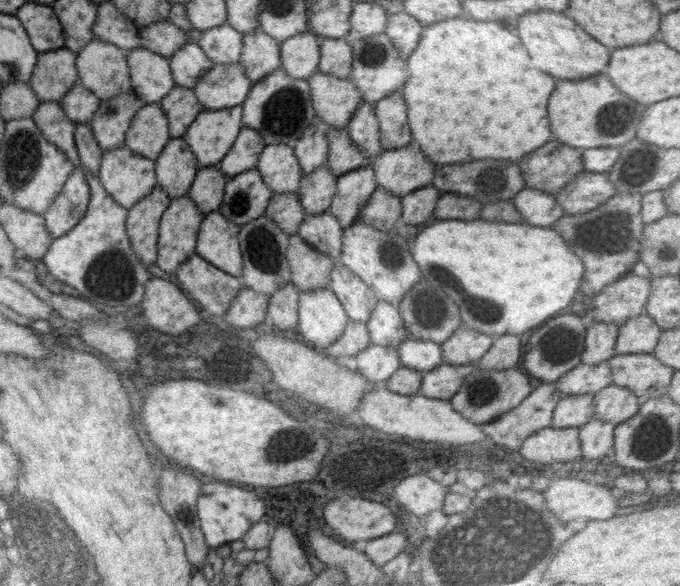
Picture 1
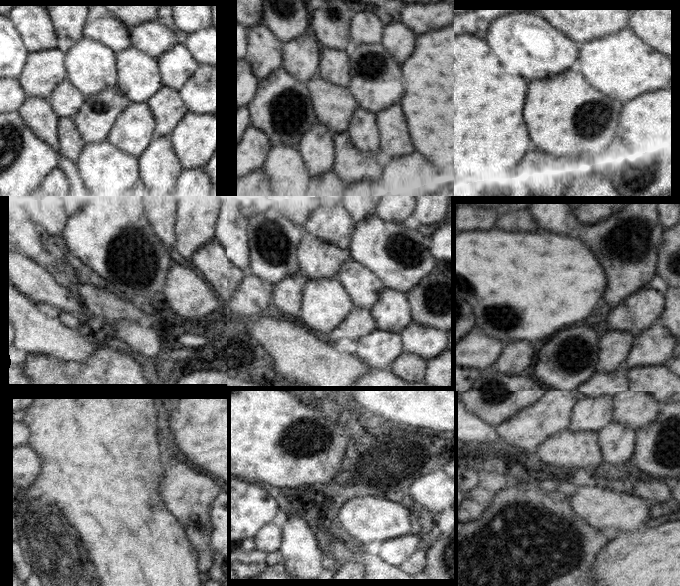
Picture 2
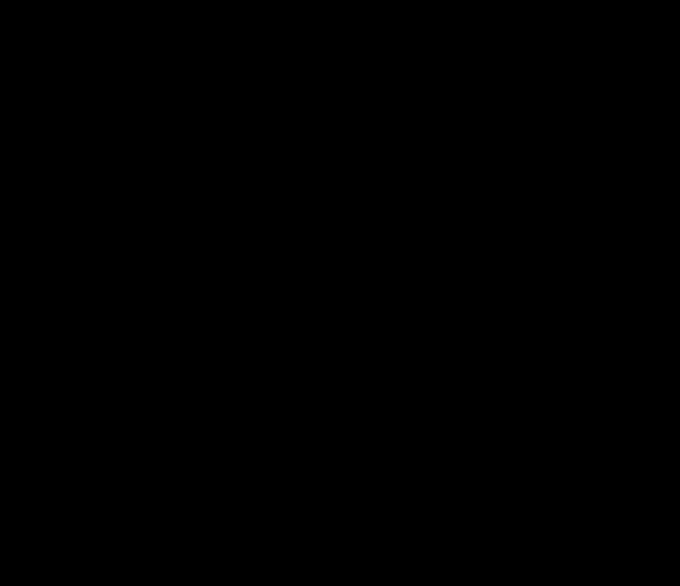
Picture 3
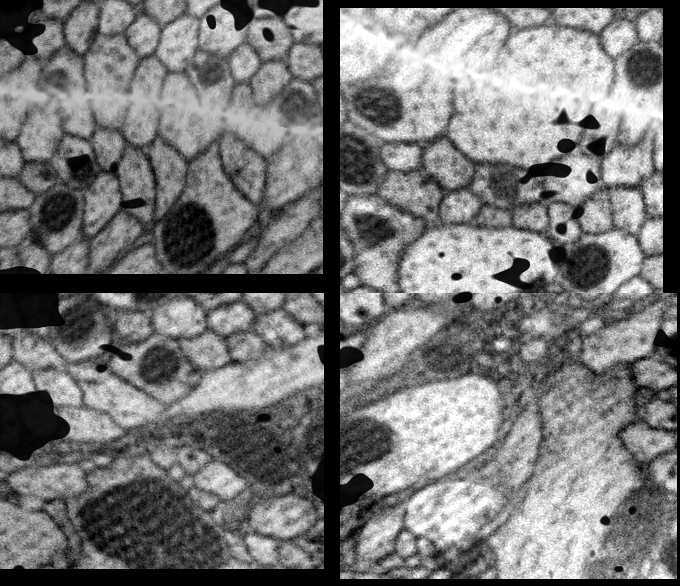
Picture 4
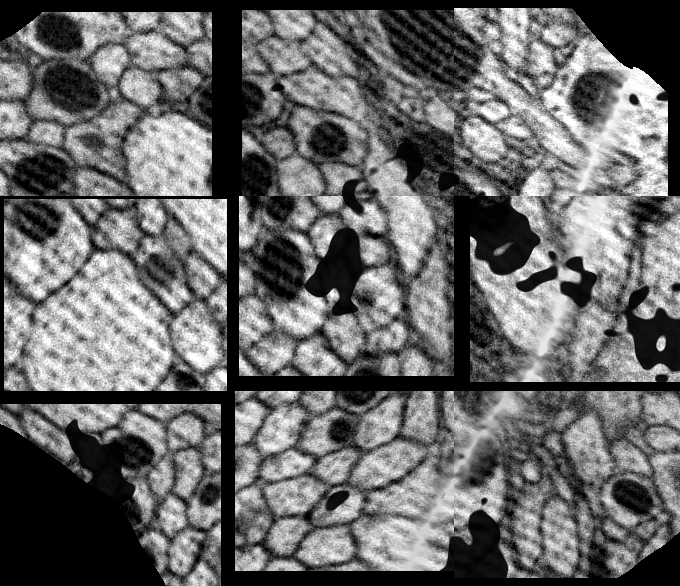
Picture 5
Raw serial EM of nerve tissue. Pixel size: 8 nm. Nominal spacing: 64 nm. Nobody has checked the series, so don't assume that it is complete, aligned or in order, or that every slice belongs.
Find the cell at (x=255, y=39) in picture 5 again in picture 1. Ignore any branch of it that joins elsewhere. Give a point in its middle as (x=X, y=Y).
(x=613, y=404)

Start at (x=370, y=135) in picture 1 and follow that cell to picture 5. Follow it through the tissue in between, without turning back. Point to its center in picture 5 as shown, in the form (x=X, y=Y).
(x=185, y=431)

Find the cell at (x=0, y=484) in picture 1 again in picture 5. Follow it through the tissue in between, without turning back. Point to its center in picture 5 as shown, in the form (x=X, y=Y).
(x=667, y=408)

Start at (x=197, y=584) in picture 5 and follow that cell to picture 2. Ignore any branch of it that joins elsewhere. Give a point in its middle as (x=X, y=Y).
(x=207, y=46)

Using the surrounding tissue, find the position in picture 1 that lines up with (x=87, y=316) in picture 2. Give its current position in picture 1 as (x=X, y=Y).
(x=61, y=325)

